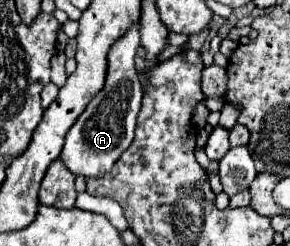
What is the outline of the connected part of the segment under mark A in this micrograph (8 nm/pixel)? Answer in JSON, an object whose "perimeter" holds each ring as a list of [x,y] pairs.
{"perimeter":[[[134,24],[120,36],[110,52],[108,52],[108,70],[106,70],[106,84],[104,88],[90,100],[86,110],[78,116],[76,124],[68,130],[60,160],[66,168],[84,178],[98,178],[110,172],[116,164],[118,156],[130,146],[136,128],[136,116],[140,112],[142,102],[142,84],[138,80],[138,72],[134,68],[136,50],[140,48],[140,24]]]}

